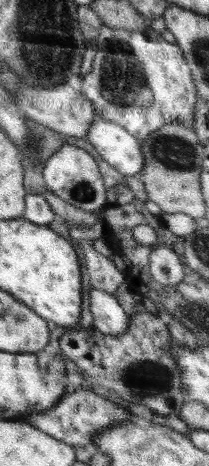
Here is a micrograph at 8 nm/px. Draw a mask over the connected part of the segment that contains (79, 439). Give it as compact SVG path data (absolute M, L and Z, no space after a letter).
M75 391L75 393L65 393L65 397L55 406L49 408L49 410L43 410L41 412L31 412L25 417L19 419L29 423L32 427L35 427L38 431L51 435L54 439L61 441L69 446L89 446L92 443L92 437L96 435L95 432L102 431L107 427L114 427L118 425L121 420L134 419L134 415L129 413L127 406L123 404L113 405L109 401L105 401L102 397L91 393L91 391Z

